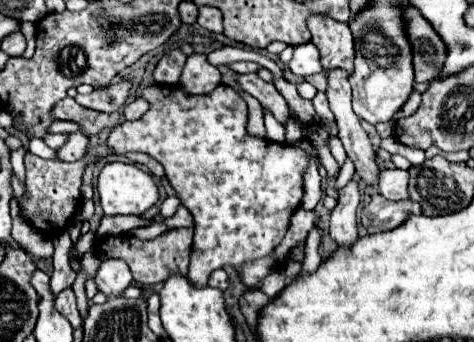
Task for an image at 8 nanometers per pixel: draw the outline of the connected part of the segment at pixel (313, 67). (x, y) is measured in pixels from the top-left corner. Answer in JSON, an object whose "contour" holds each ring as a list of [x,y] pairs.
{"contour":[[[301,44],[293,48],[293,58],[289,62],[289,70],[299,76],[299,78],[307,78],[311,74],[321,72],[321,64],[319,64],[319,56],[317,56],[317,48],[313,48],[313,44]]]}

